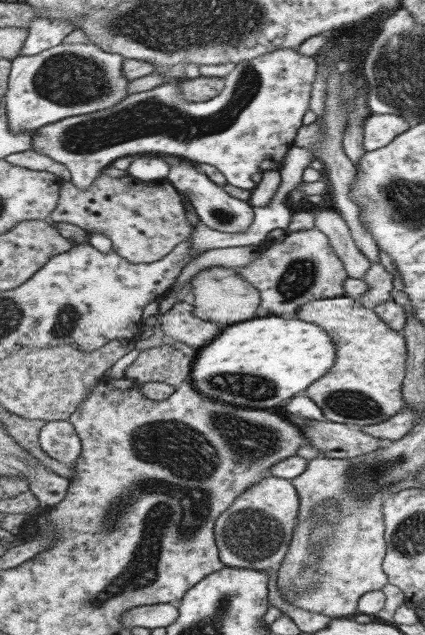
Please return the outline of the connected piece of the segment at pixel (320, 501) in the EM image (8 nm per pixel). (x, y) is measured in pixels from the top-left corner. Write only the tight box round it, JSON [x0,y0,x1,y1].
[276,456,388,619]

